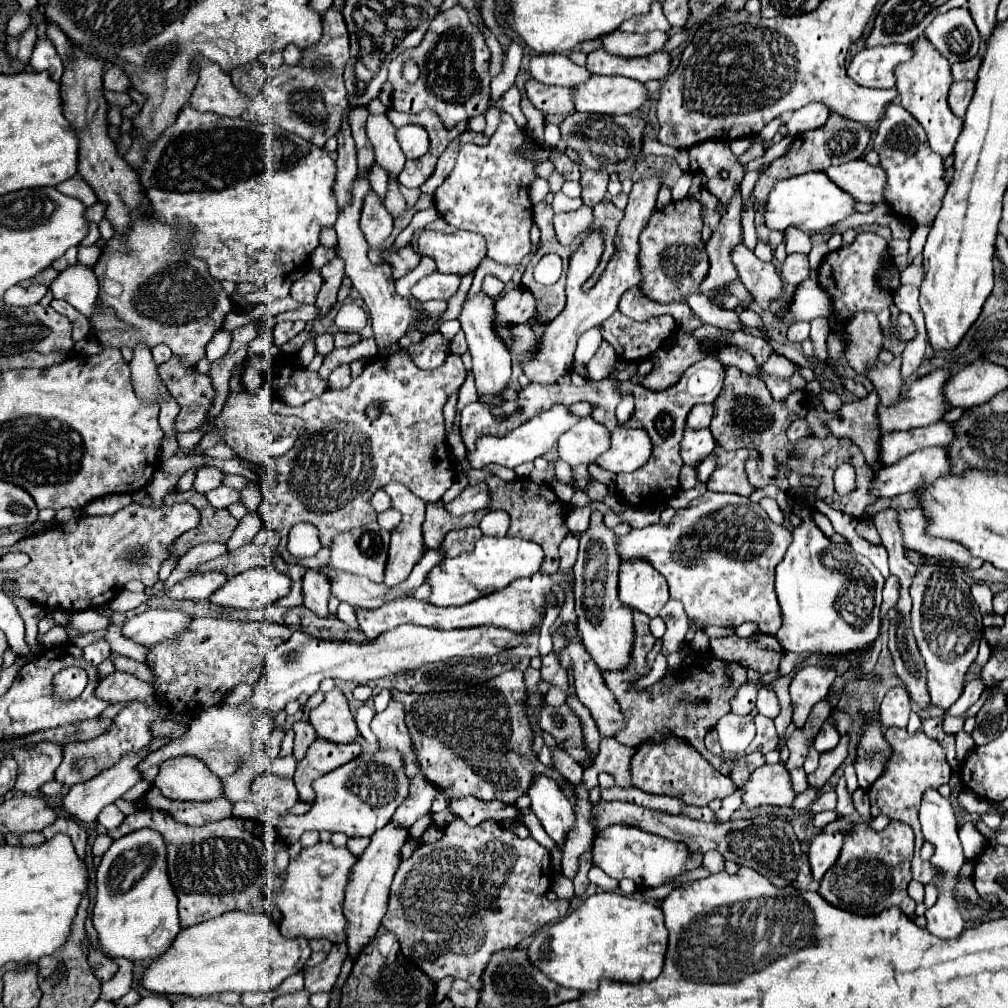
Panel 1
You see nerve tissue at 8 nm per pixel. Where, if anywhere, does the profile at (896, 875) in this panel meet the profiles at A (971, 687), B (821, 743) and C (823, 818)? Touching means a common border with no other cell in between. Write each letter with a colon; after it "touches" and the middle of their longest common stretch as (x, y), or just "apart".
A: apart
B: apart
C: touches (829, 822)

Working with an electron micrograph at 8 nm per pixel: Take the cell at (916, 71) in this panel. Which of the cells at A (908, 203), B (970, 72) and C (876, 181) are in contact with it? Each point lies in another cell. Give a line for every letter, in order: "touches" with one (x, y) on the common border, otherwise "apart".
A: touches (922, 127)
B: touches (951, 73)
C: apart

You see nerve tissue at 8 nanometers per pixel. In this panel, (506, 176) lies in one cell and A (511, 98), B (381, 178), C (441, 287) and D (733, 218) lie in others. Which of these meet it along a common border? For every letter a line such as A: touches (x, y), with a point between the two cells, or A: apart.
A: touches (513, 118)
B: apart
C: apart
D: apart

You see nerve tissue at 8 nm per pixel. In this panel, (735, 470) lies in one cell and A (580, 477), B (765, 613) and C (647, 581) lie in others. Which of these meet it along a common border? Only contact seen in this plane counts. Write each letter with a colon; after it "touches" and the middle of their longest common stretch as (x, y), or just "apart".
A: apart
B: touches (727, 492)
C: apart

